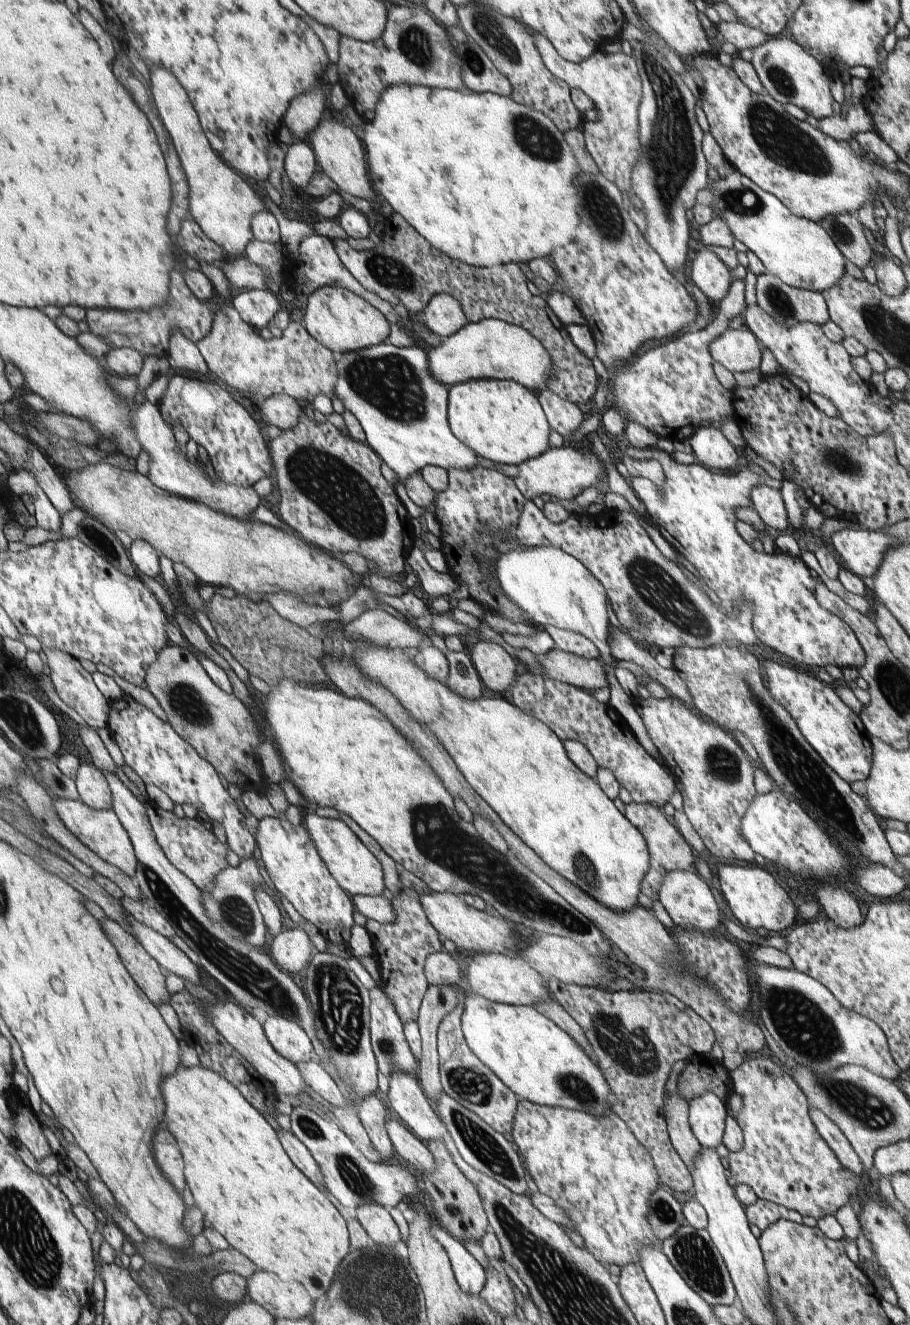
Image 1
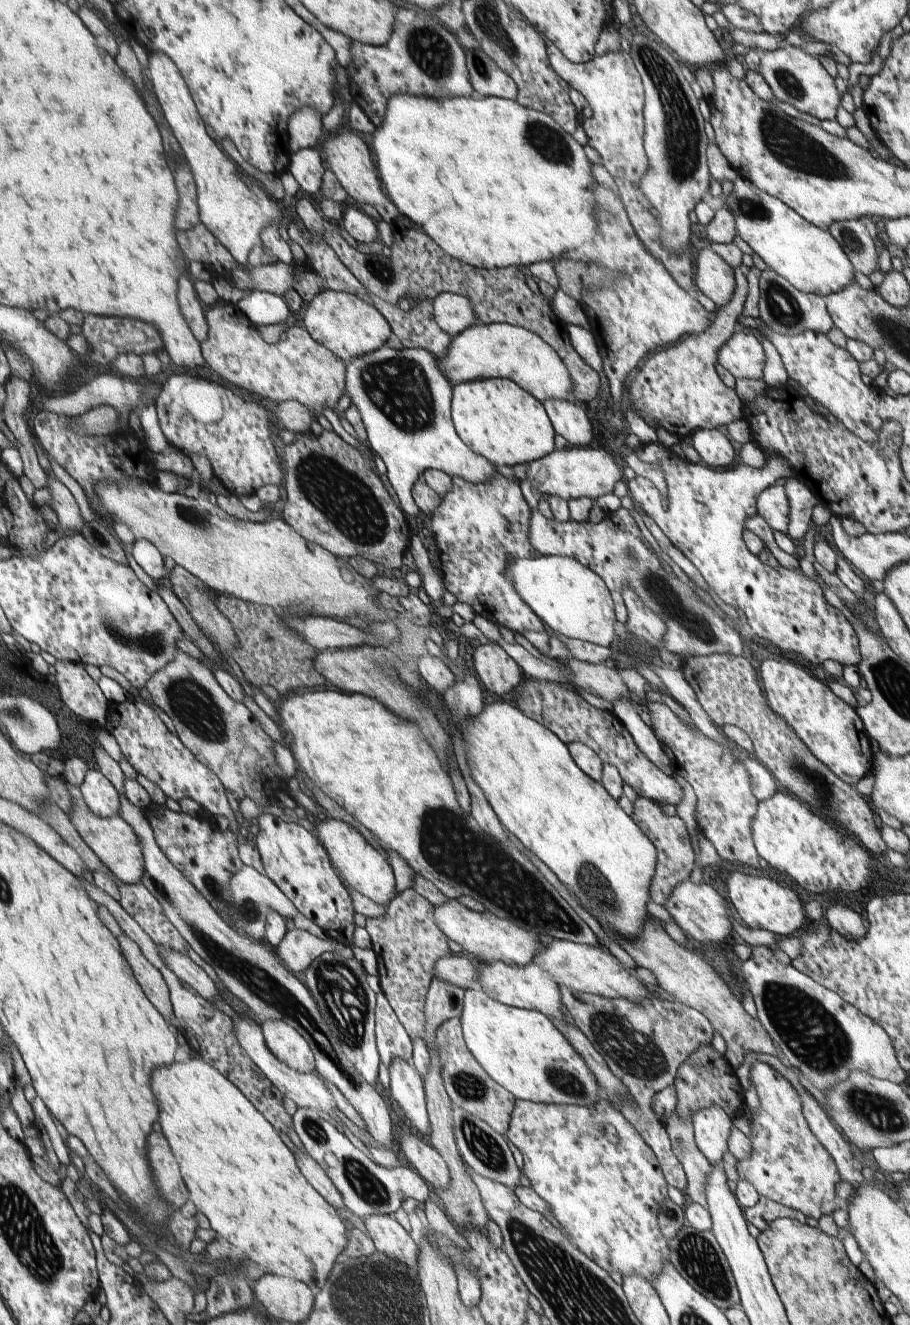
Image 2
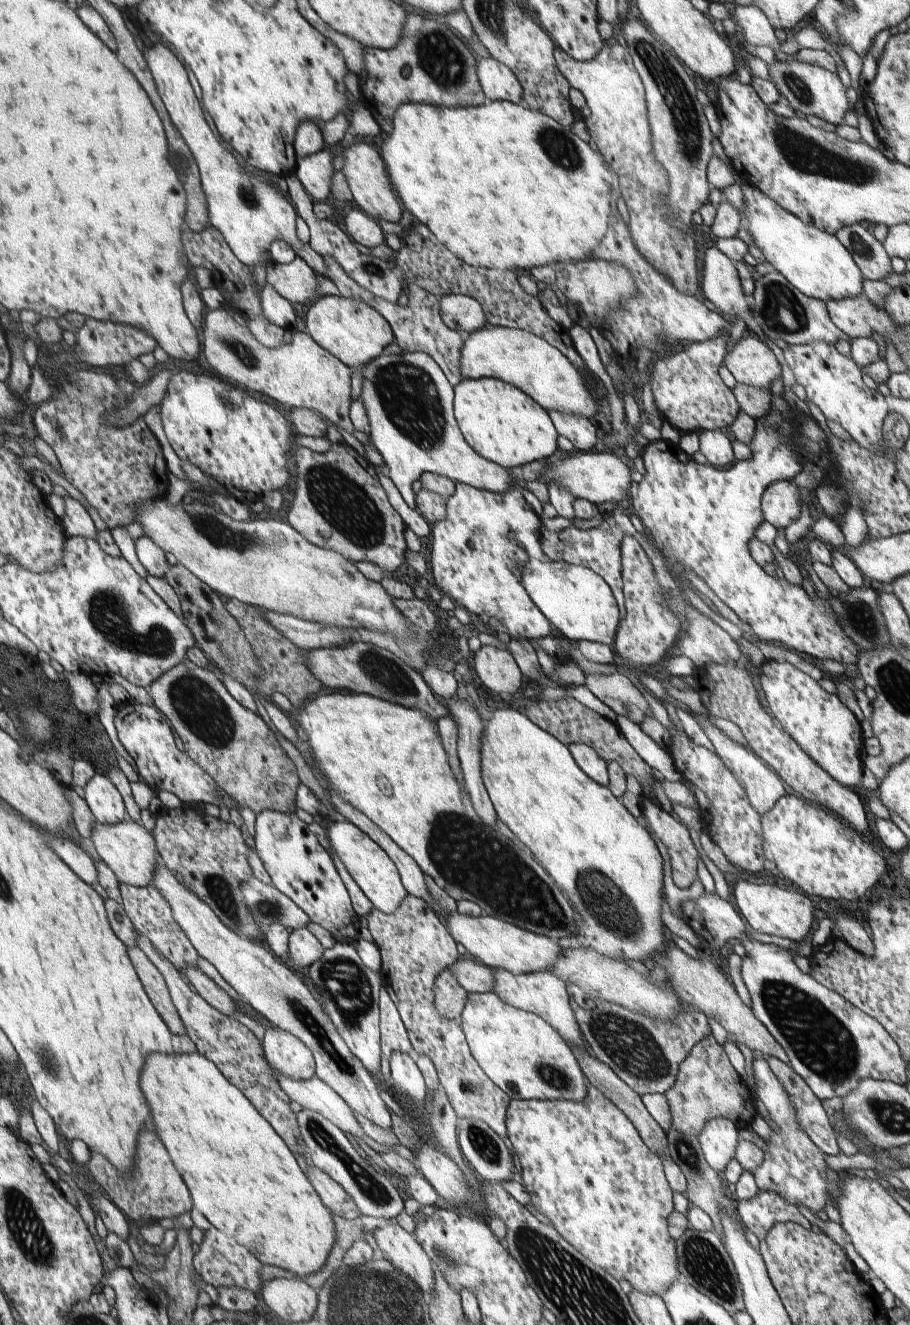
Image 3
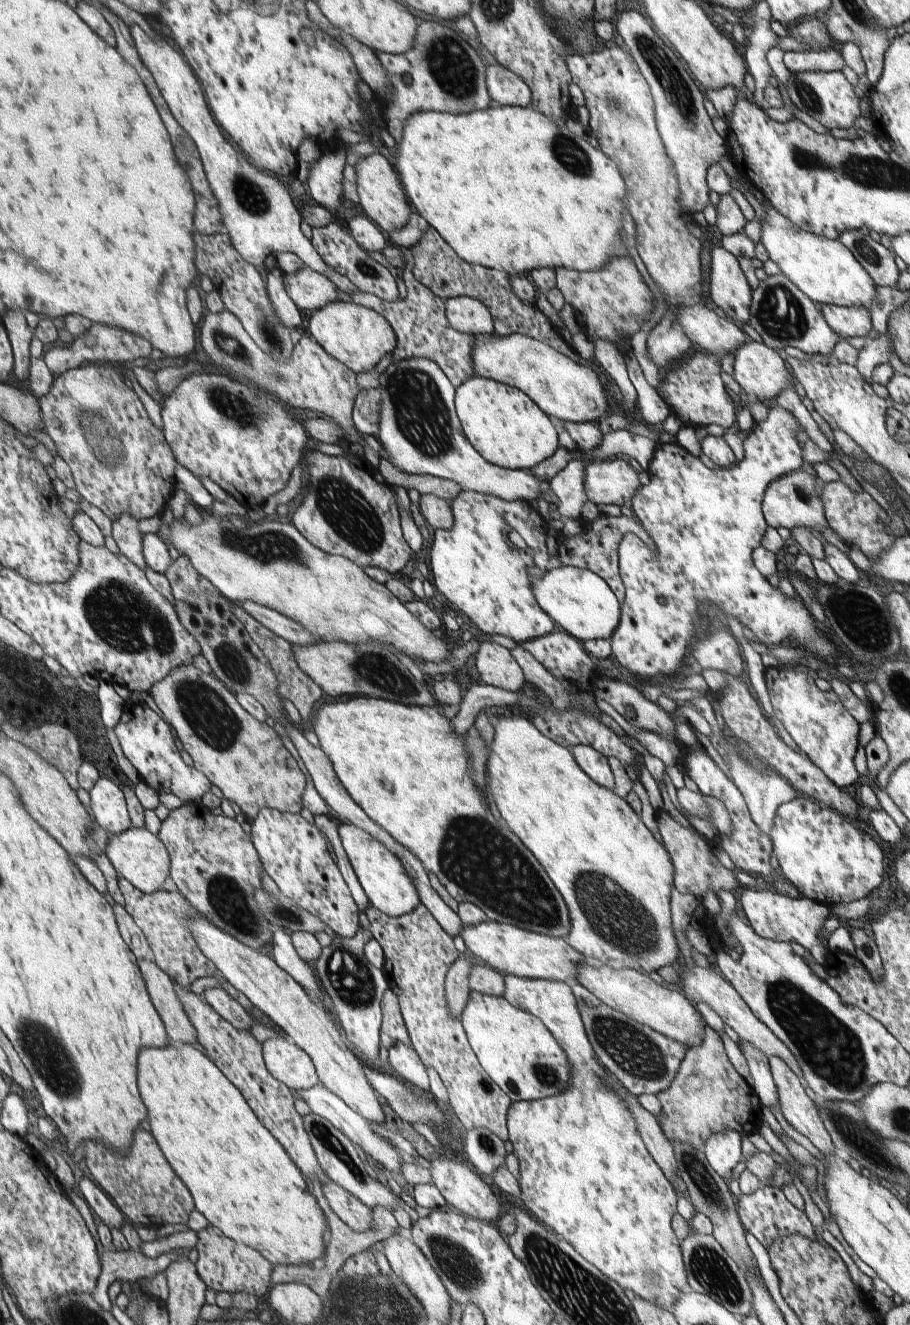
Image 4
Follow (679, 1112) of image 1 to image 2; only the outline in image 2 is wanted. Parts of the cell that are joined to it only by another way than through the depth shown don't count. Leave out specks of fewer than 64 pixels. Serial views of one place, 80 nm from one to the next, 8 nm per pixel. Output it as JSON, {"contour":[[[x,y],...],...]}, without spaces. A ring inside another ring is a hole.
{"contour":[[[674,1111],[666,1130],[674,1147],[675,1154],[687,1175],[686,1192],[693,1203],[708,1208],[706,1200],[706,1181],[712,1172],[712,1164],[699,1151],[690,1121],[681,1119]]]}

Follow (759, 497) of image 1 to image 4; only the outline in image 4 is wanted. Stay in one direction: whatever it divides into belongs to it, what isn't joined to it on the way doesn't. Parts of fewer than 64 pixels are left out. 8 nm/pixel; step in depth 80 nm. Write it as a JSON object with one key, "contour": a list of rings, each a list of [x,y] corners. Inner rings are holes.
{"contour":[[[802,469],[784,474],[783,477],[773,480],[763,496],[763,515],[767,525],[774,528],[793,529],[794,527],[808,527],[821,537],[821,532],[829,526],[825,517],[824,505],[821,499],[822,482]]]}

